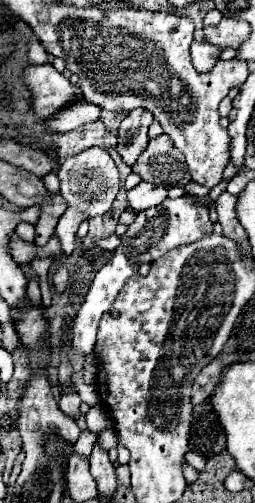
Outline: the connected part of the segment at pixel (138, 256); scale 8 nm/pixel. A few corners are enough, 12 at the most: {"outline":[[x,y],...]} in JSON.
{"outline":[[190,196],[138,212],[72,322],[92,354],[100,316],[138,264],[212,232]]}

